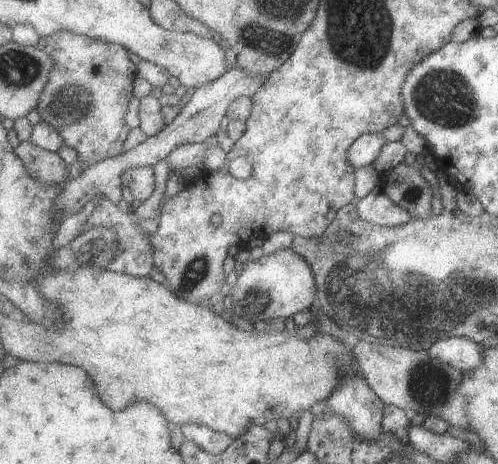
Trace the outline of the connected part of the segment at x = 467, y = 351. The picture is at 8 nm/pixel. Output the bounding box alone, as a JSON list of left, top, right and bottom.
[428,337,482,373]

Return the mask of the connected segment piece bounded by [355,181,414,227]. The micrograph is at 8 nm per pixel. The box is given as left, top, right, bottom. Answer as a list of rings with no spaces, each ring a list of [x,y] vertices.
[[[378,181],[376,186],[370,191],[370,194],[367,194],[364,198],[355,200],[357,213],[366,222],[380,226],[402,226],[402,224],[414,220],[412,214],[405,208],[394,204],[384,194],[381,185],[380,181]]]

